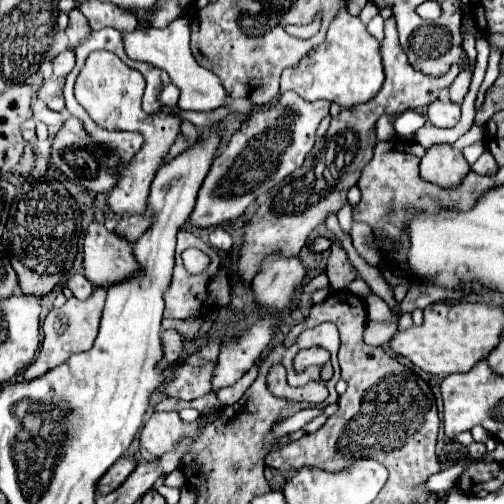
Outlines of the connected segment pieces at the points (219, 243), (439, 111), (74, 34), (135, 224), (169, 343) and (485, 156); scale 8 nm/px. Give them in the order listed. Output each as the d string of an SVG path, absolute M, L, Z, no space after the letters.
M215 228L215 230L209 234L209 244L211 244L215 250L229 252L231 246L233 246L233 240L231 240L229 232L225 232L223 228Z
M435 100L427 108L427 116L429 116L429 122L439 128L453 128L461 116L461 110L459 110L459 104L455 104L455 102Z
M75 6L71 12L69 12L69 26L65 30L67 38L69 38L69 46L75 48L83 38L87 38L91 32L89 24L87 24L87 18L79 12L79 6Z
M141 214L141 216L123 216L115 228L115 232L119 232L119 236L123 236L125 240L135 242L147 228L151 226L151 220Z
M163 330L161 340L163 340L163 360L167 364L177 362L181 356L181 350L183 350L181 334L177 330Z
M483 152L483 154L479 156L479 160L471 166L471 170L473 170L473 172L477 172L477 174L481 174L481 176L495 178L495 174L497 174L499 166L497 166L495 158L491 156L491 152Z

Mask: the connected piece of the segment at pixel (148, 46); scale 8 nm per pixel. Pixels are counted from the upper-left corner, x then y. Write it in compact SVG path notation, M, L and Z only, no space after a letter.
M181 16L173 20L167 28L137 28L135 32L123 32L123 46L131 60L149 62L161 70L165 70L171 82L181 90L177 106L183 110L211 110L227 104L227 92L221 86L219 78L197 64L189 50L189 18Z

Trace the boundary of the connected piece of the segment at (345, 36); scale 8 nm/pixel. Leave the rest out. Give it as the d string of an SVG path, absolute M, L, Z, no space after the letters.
M341 10L329 30L323 44L313 48L297 68L285 68L281 74L281 92L295 90L305 100L325 98L337 102L343 108L371 100L383 86L383 64L379 56L379 42L365 30L365 24Z

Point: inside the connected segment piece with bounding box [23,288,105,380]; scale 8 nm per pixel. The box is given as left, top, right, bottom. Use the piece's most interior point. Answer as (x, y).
(73, 328)

